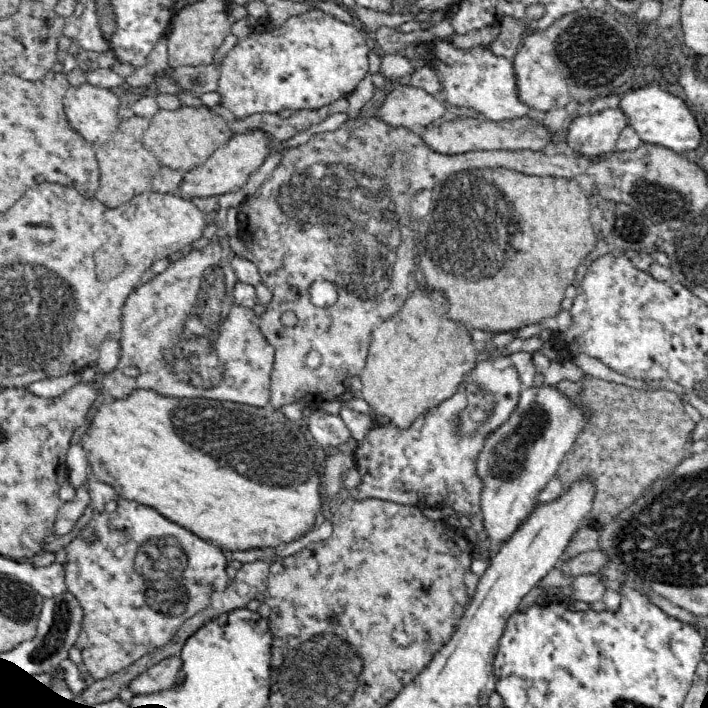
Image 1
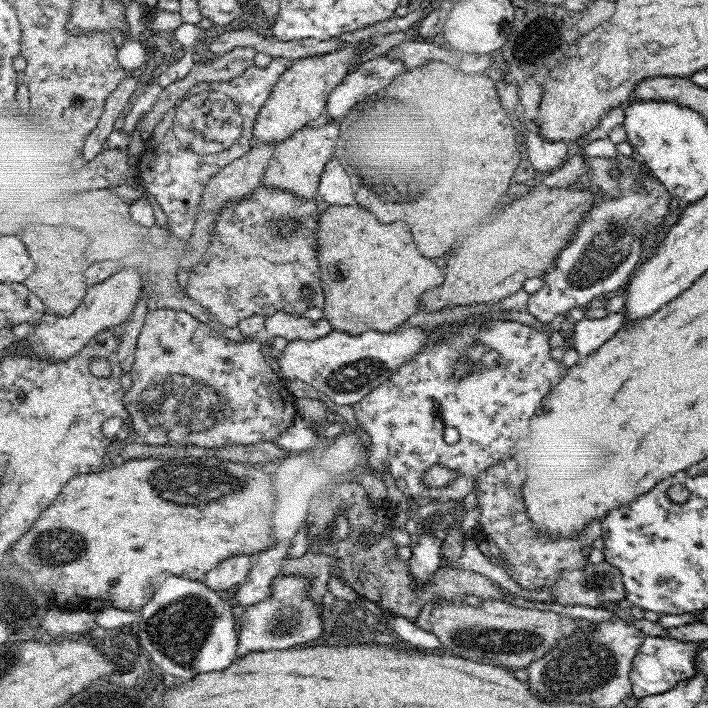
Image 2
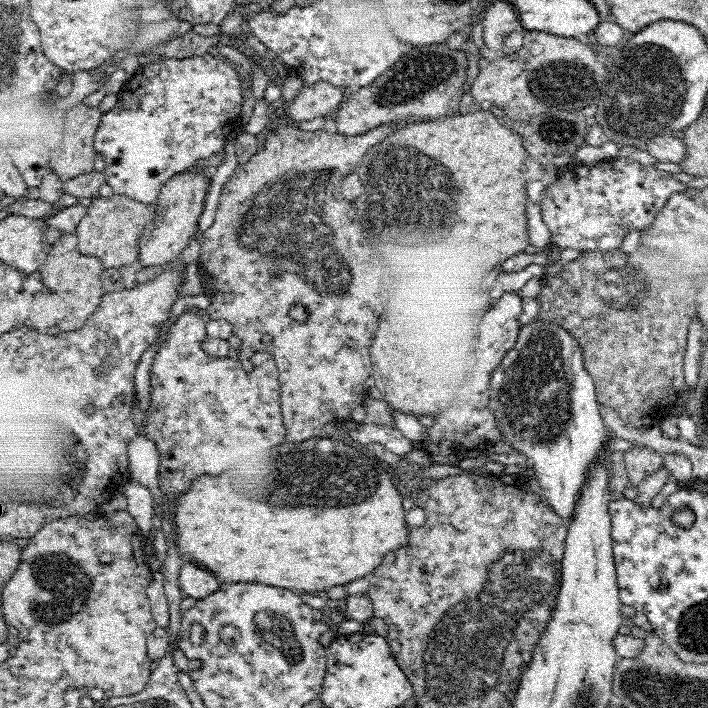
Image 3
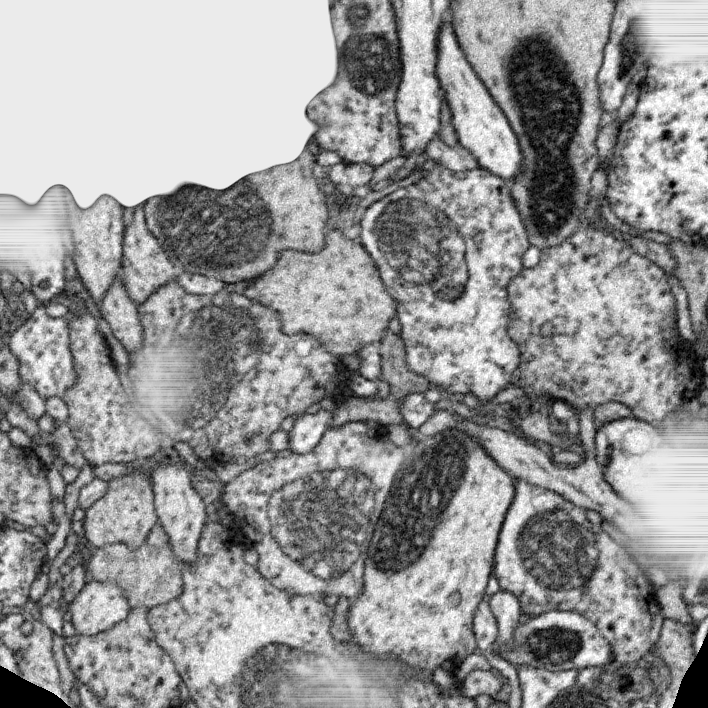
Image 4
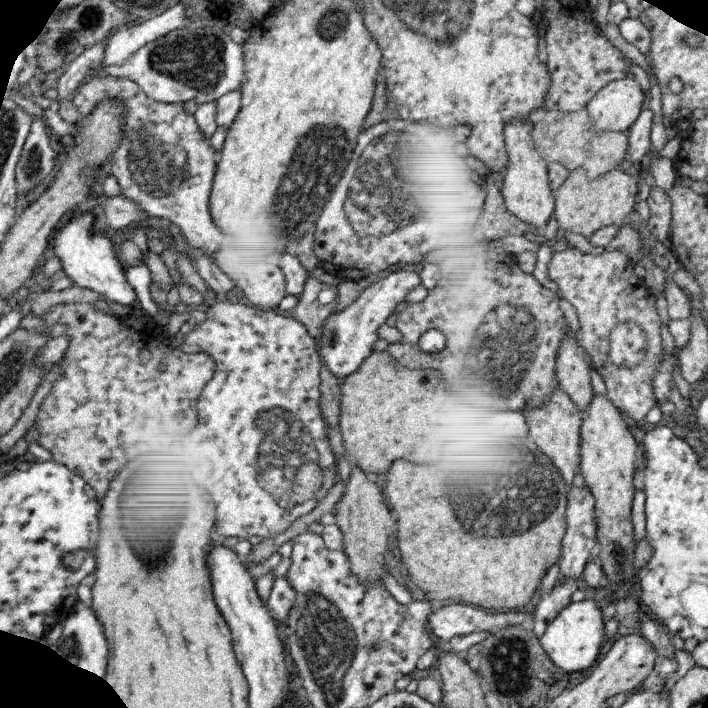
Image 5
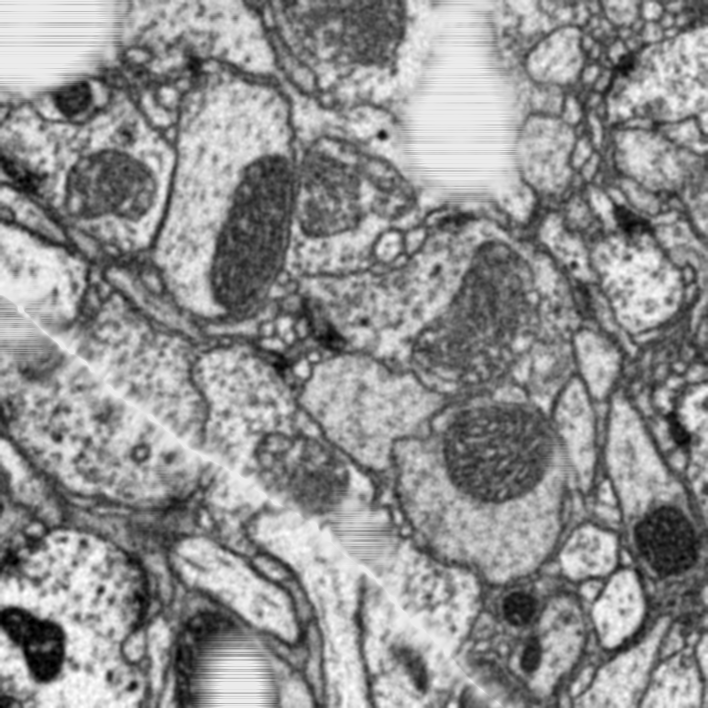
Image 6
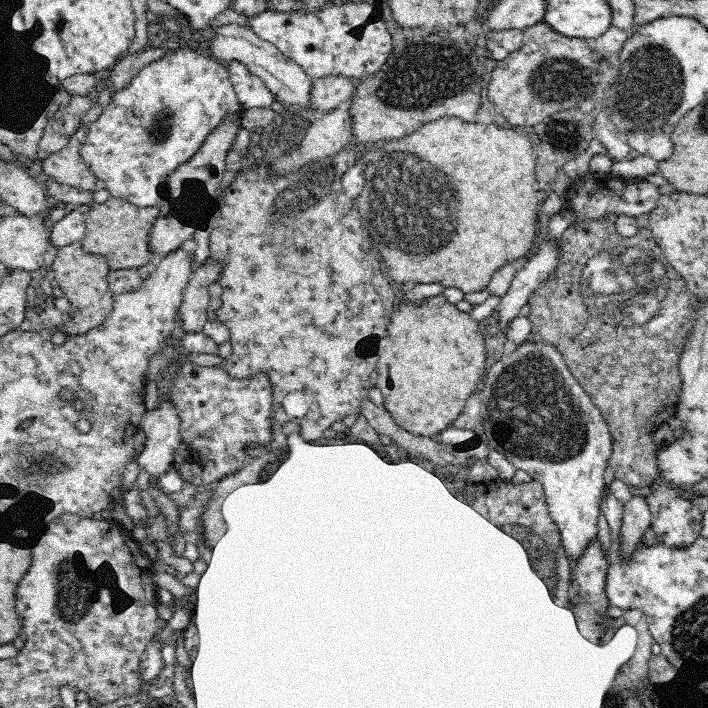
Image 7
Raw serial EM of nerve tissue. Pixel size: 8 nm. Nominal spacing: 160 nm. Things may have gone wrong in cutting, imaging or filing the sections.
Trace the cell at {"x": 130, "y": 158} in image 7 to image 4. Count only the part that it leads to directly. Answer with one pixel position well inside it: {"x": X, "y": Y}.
{"x": 42, "y": 342}

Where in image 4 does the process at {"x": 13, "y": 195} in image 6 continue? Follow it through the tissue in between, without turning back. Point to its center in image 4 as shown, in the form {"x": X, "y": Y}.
{"x": 584, "y": 485}

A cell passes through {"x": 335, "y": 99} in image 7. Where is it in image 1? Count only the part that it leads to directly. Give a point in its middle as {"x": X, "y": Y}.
{"x": 404, "y": 107}

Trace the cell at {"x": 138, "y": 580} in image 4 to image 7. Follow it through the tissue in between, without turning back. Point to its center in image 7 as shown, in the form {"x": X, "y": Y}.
{"x": 82, "y": 278}

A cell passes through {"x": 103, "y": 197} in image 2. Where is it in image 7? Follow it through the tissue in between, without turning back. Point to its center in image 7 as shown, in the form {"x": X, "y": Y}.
{"x": 115, "y": 229}

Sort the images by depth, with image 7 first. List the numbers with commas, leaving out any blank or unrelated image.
7, 3, 1, 6, 4, 5, 2

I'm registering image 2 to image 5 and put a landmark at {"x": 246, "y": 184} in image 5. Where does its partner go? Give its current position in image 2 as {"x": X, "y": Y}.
{"x": 262, "y": 533}

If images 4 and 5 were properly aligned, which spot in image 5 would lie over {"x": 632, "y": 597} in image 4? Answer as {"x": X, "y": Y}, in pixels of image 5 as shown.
{"x": 82, "y": 104}

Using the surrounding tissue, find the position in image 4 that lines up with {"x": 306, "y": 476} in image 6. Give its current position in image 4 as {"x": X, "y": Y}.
{"x": 419, "y": 237}

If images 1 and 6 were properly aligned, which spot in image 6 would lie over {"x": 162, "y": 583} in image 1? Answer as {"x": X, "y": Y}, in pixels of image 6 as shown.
{"x": 98, "y": 185}

